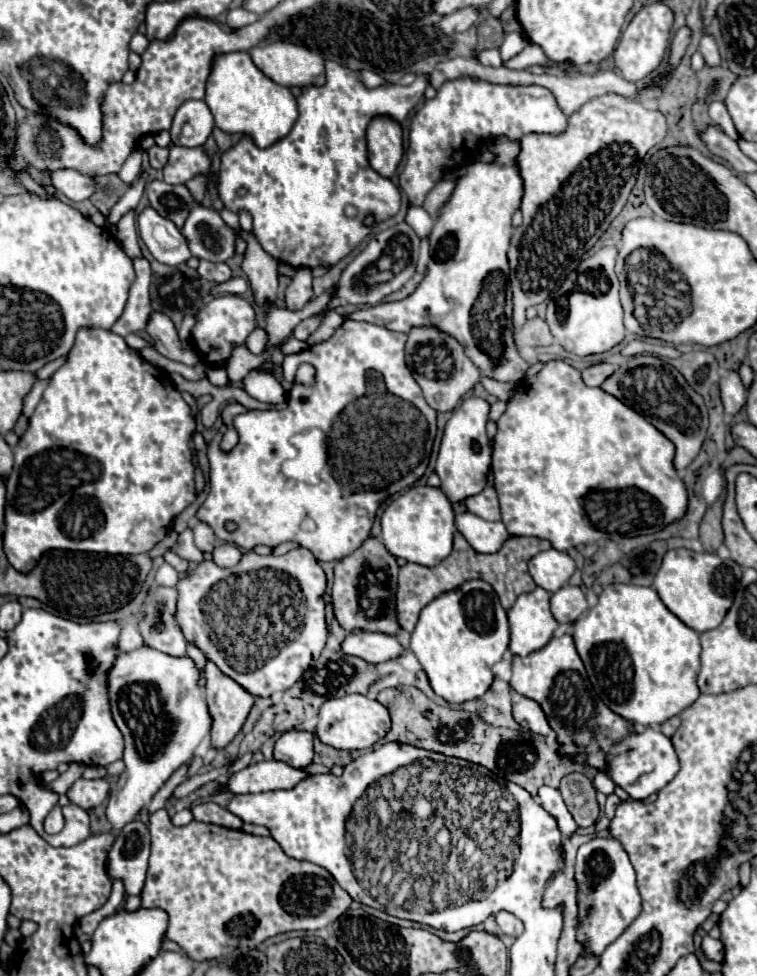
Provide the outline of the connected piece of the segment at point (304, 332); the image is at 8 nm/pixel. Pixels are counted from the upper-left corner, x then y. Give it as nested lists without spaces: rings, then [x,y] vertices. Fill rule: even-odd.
[[[318,314],[318,316],[314,316],[314,318],[306,318],[306,320],[302,320],[302,322],[294,328],[292,336],[298,338],[298,340],[308,340],[308,336],[320,326],[320,320],[322,320],[322,314]]]

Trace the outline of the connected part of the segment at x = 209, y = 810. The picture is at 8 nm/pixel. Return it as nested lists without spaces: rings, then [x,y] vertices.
[[[206,802],[206,804],[198,804],[192,808],[192,814],[196,820],[200,822],[208,822],[208,824],[216,824],[216,826],[224,826],[224,828],[232,828],[232,830],[240,830],[242,828],[242,820],[238,816],[234,816],[232,812],[228,812],[226,808],[214,804],[214,802]]]

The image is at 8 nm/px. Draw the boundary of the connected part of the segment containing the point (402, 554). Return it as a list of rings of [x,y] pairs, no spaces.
[[[414,486],[396,500],[392,500],[380,518],[382,542],[388,552],[406,562],[420,566],[436,566],[452,552],[454,536],[454,510],[440,488]]]

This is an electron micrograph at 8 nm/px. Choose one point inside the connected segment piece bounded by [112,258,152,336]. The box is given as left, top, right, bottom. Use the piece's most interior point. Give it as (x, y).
(135, 317)

